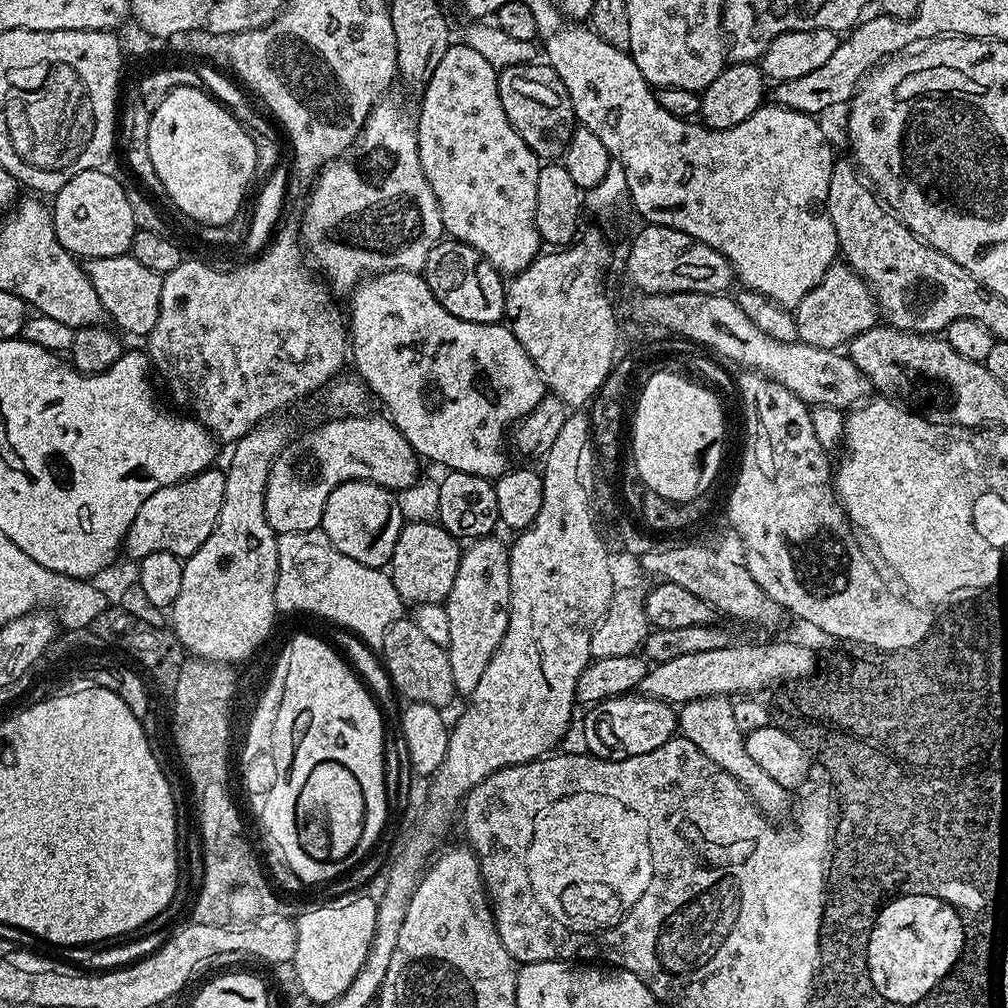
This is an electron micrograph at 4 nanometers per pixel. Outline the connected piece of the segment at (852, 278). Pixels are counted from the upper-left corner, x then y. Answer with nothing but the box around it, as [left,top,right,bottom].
[794,262,878,353]

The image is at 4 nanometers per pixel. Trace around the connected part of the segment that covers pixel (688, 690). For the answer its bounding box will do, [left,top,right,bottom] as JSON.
[639,642,812,706]

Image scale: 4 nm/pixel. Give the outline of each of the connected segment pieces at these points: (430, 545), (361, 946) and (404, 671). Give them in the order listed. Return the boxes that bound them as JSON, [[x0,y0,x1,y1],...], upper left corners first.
[[390,520,461,606],[292,894,376,1006],[382,619,457,710]]

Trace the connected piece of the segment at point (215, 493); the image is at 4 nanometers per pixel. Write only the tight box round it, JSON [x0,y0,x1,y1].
[122,466,226,562]

